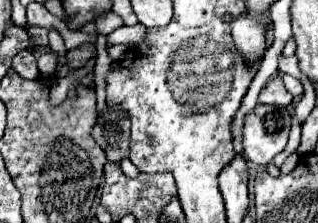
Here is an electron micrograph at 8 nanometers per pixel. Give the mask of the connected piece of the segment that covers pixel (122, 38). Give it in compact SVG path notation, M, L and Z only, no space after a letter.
M141 23L133 25L133 27L119 27L113 33L109 33L109 45L117 45L123 43L127 47L133 47L135 43L141 43L145 39L145 27Z

